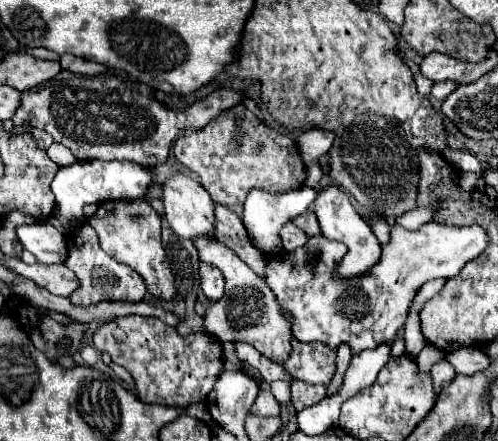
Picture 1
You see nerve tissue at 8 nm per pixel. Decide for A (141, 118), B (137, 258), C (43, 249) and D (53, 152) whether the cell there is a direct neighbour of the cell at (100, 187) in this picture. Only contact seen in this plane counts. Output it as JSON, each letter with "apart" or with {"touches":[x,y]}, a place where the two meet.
{"A":{"touches":[115,160]},"B":{"touches":[120,199]},"C":{"touches":[56,228]},"D":{"touches":[66,164]}}

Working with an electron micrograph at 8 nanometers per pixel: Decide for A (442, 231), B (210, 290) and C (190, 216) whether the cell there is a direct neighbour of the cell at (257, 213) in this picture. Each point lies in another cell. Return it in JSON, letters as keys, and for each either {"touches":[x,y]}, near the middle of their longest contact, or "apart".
{"A":{"touches":[274,255]},"B":"apart","C":"apart"}

